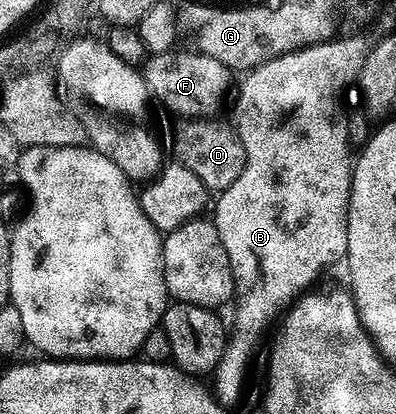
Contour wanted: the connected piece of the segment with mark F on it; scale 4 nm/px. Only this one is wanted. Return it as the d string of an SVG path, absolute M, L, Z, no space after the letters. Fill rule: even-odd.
M176 48L167 54L157 54L148 57L145 67L142 71L143 79L147 82L147 88L152 99L155 98L168 110L171 114L180 114L178 117L183 120L192 118L209 118L214 119L215 114L223 106L223 101L227 98L227 89L231 86L231 78L233 72L225 64L221 64L221 60L213 60L213 56L205 56L196 52L194 49L182 50Z

